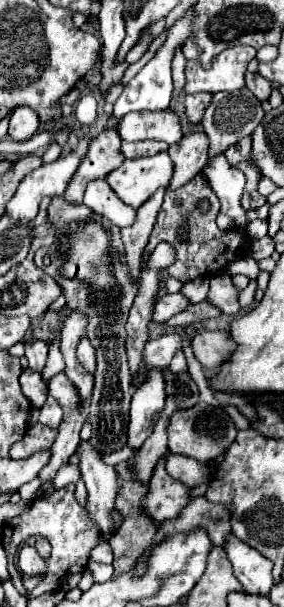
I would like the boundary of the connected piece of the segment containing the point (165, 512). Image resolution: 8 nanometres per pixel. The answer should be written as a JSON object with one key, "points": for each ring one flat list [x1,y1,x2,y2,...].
{"points":[[165,457,155,465,155,473,149,481,149,491,141,501,141,511,153,521,163,523,175,519,179,511,189,503,189,487,173,479,165,471]]}

